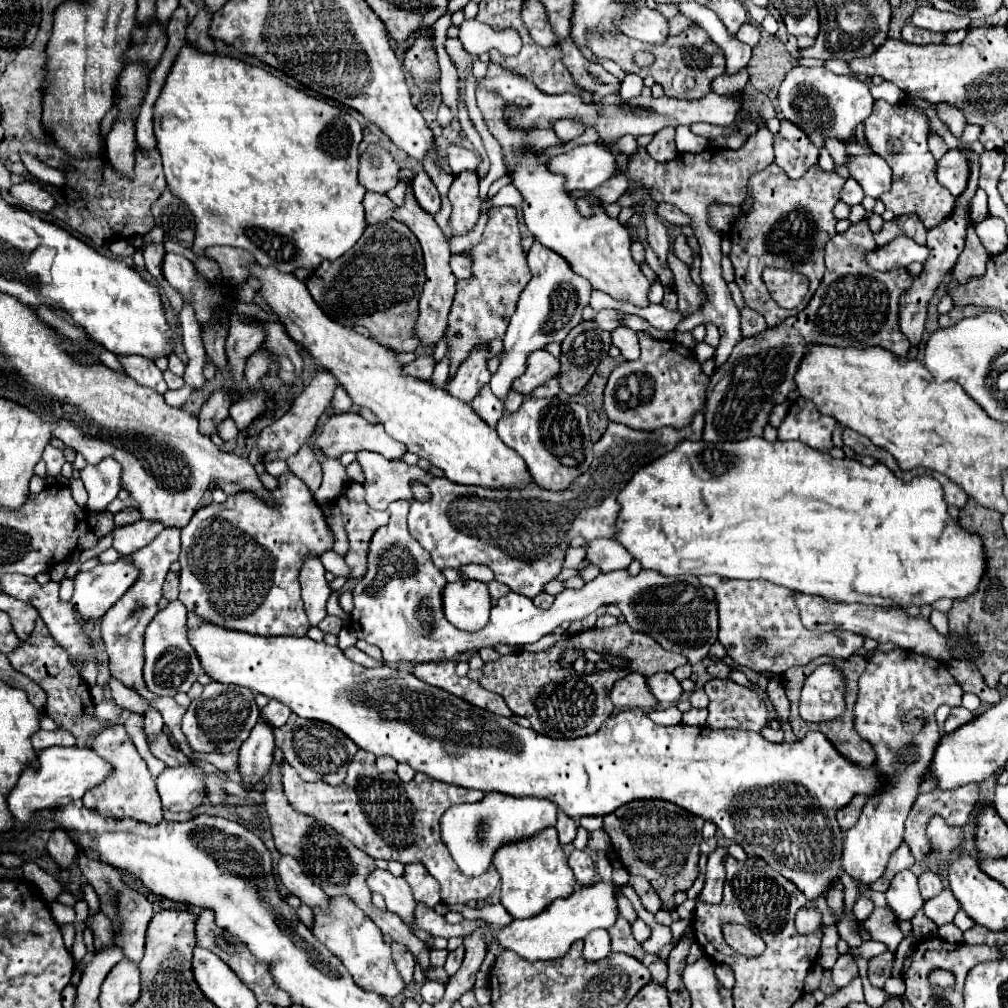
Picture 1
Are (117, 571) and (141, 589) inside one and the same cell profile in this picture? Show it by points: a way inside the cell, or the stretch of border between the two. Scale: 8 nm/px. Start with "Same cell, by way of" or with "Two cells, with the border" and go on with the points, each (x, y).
Two cells, with the border (116, 605), (116, 602), (123, 598), (126, 590), (129, 590), (130, 586), (138, 579), (138, 570), (134, 566), (129, 565), (125, 557)

